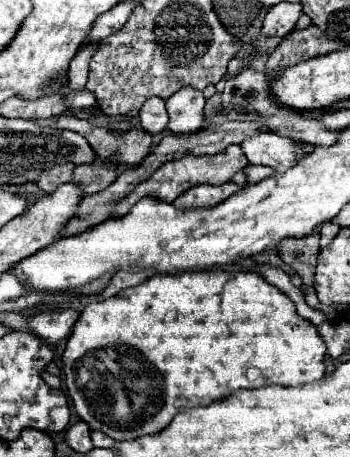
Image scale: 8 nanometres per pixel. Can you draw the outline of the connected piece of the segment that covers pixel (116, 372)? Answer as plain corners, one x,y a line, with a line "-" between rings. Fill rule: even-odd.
216,269
186,271
186,273
176,273
176,275
158,273
158,275
146,279
144,283
140,283
136,287
120,291
118,295
114,295
110,299
90,303
82,311
80,319
76,321
76,325
72,329
72,335
68,339
68,345
66,345
66,351
64,351
64,357
62,357
62,369
66,373
68,393
74,401
74,409
80,415
80,419
84,423
88,423
92,429
106,433
114,441
134,441
134,439
138,439
146,433
160,433
164,427
170,425
174,415
178,415
186,409
210,405
212,401
218,401
224,395
230,395
230,391
238,391
241,388
253,389
271,383
292,385
292,387
304,385
304,383
314,383
314,381
322,379
324,373
326,373
324,355
326,355
326,343
318,335
318,329
314,325
310,325
310,321
302,319
296,313
294,303
284,293
278,293
276,287
268,285
260,275
256,275
254,272
228,272
-
230,279
234,279
234,291
228,291
228,289
232,289
232,287
226,285

